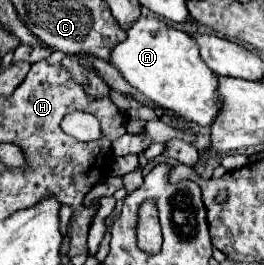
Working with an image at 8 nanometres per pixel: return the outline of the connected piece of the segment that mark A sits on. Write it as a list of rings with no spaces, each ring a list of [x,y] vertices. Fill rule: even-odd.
[[[140,16],[126,34],[128,38],[112,50],[112,66],[116,66],[134,88],[164,110],[170,110],[198,126],[212,126],[222,112],[218,74],[202,62],[198,44],[192,36],[168,26],[164,20],[144,16]]]

